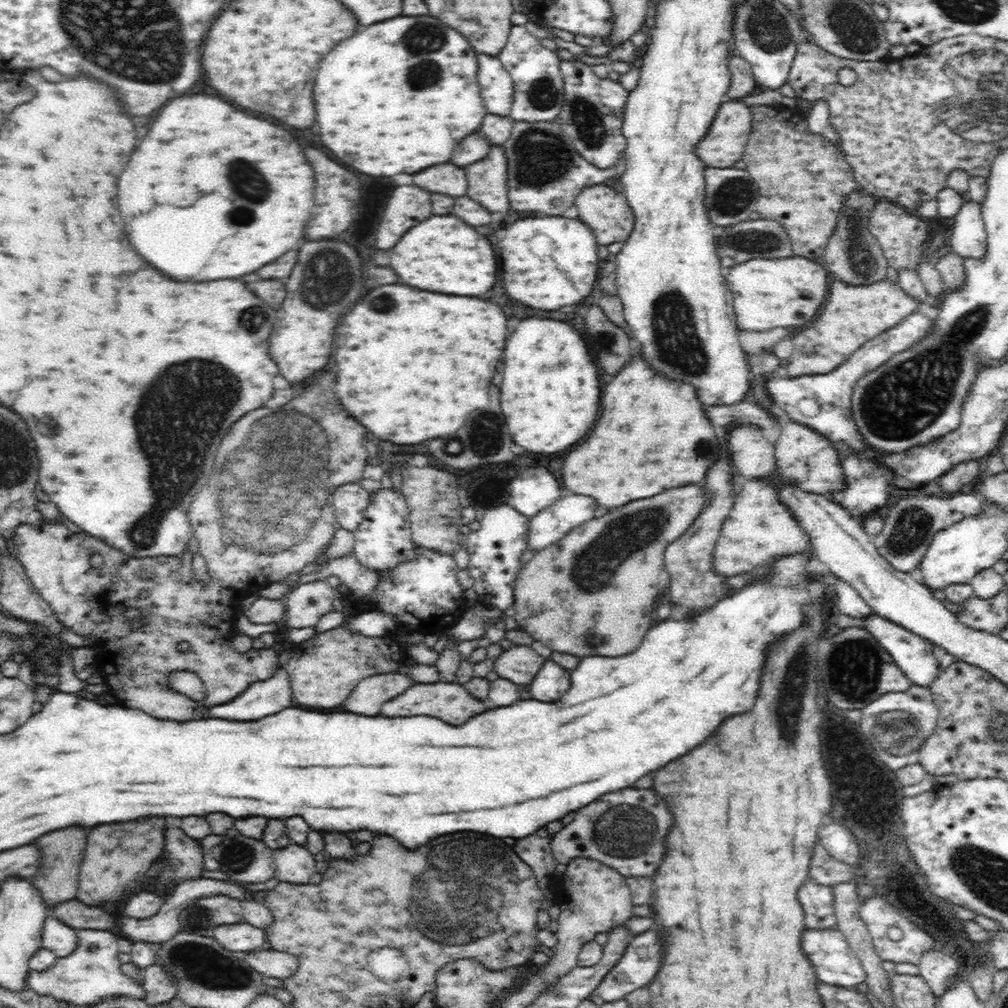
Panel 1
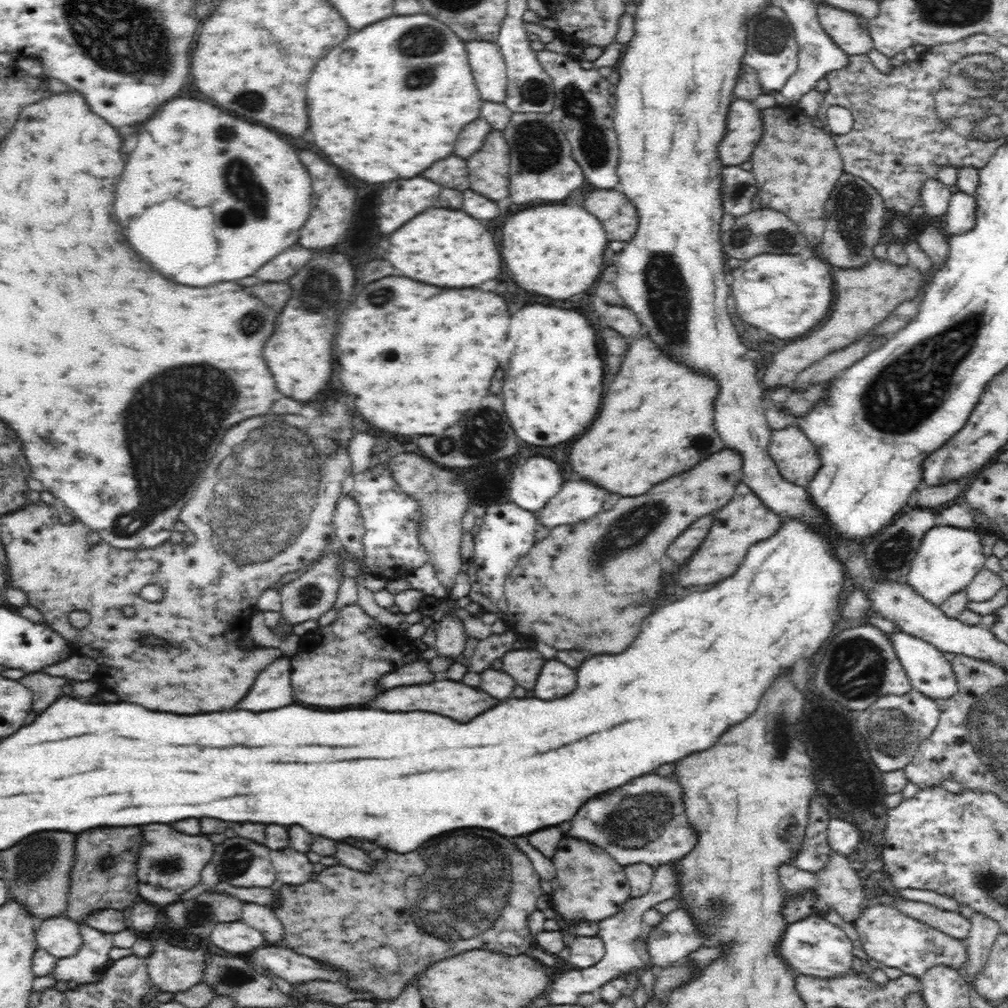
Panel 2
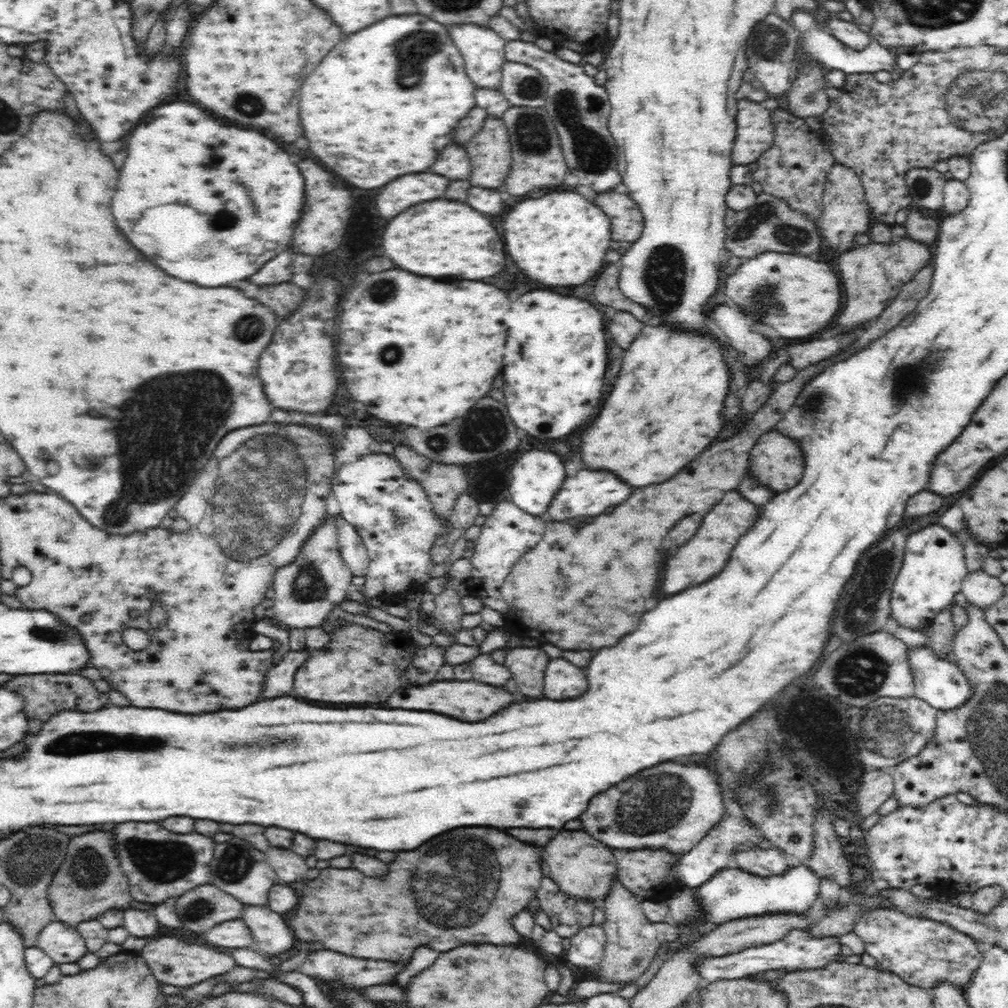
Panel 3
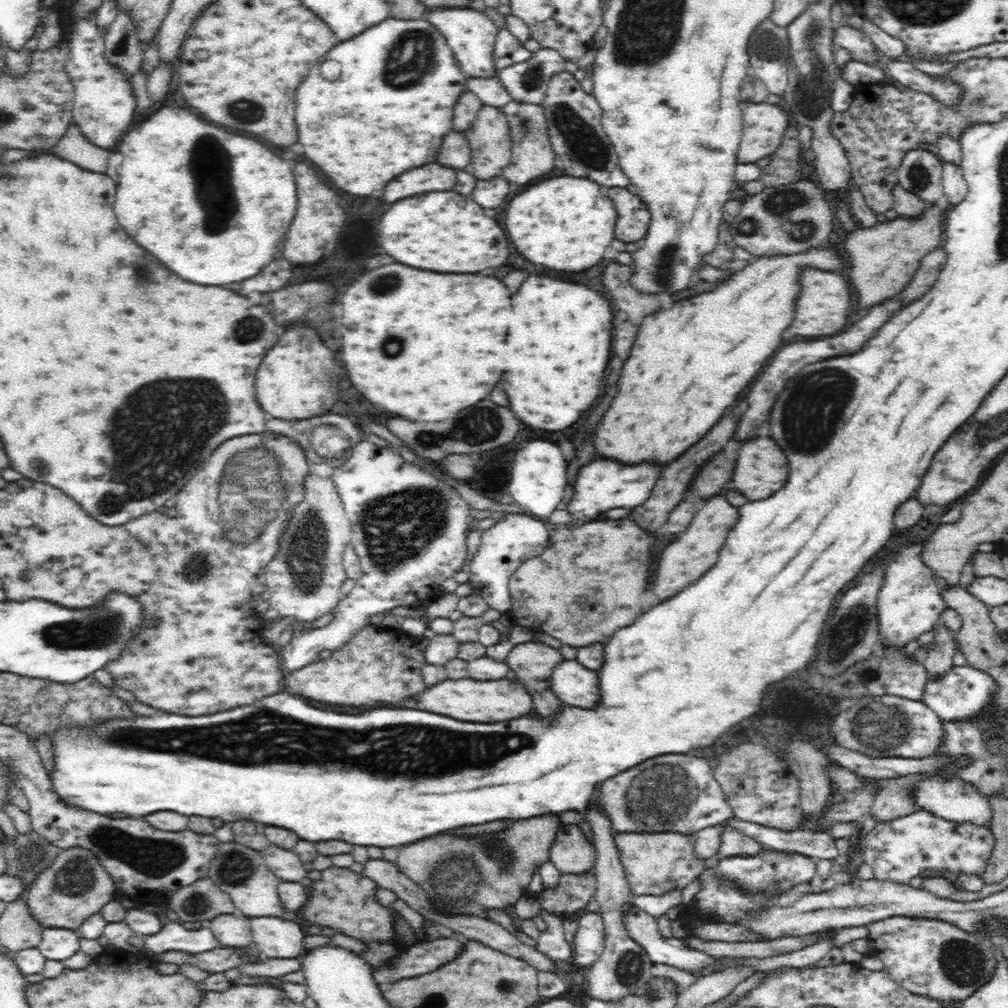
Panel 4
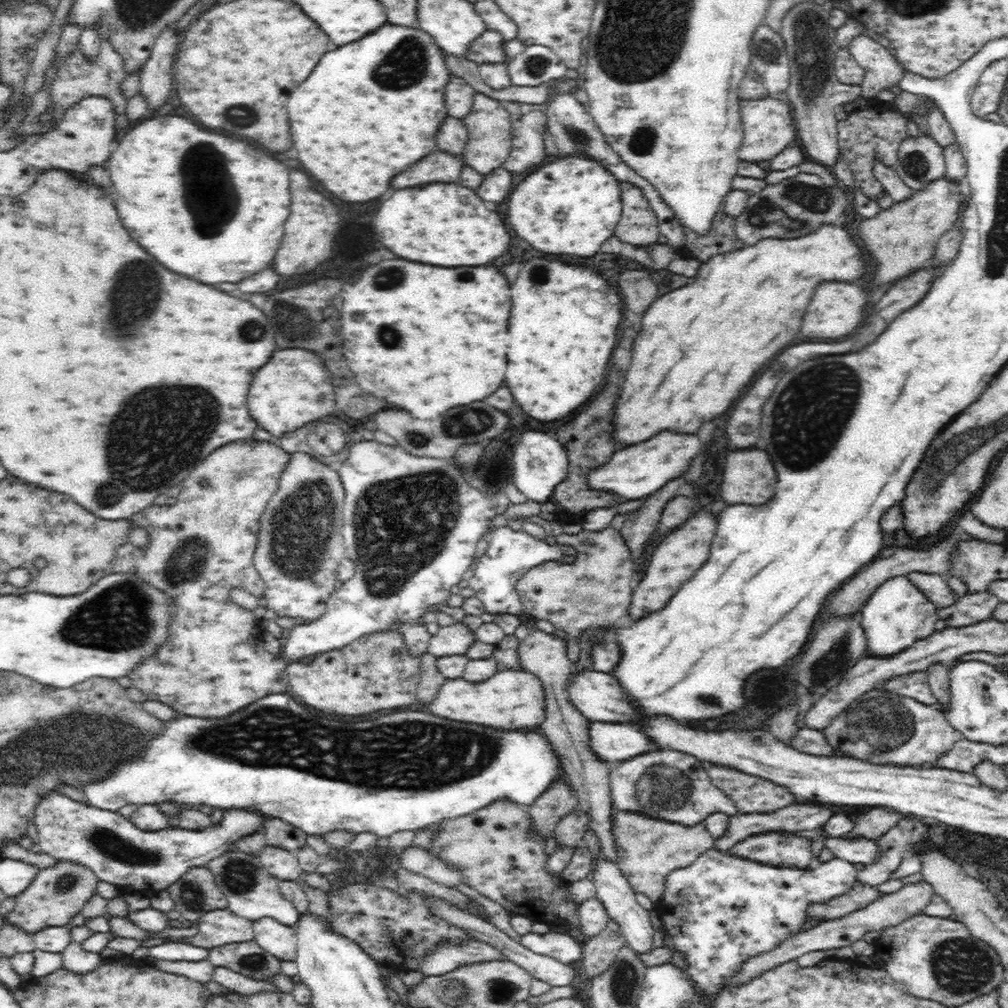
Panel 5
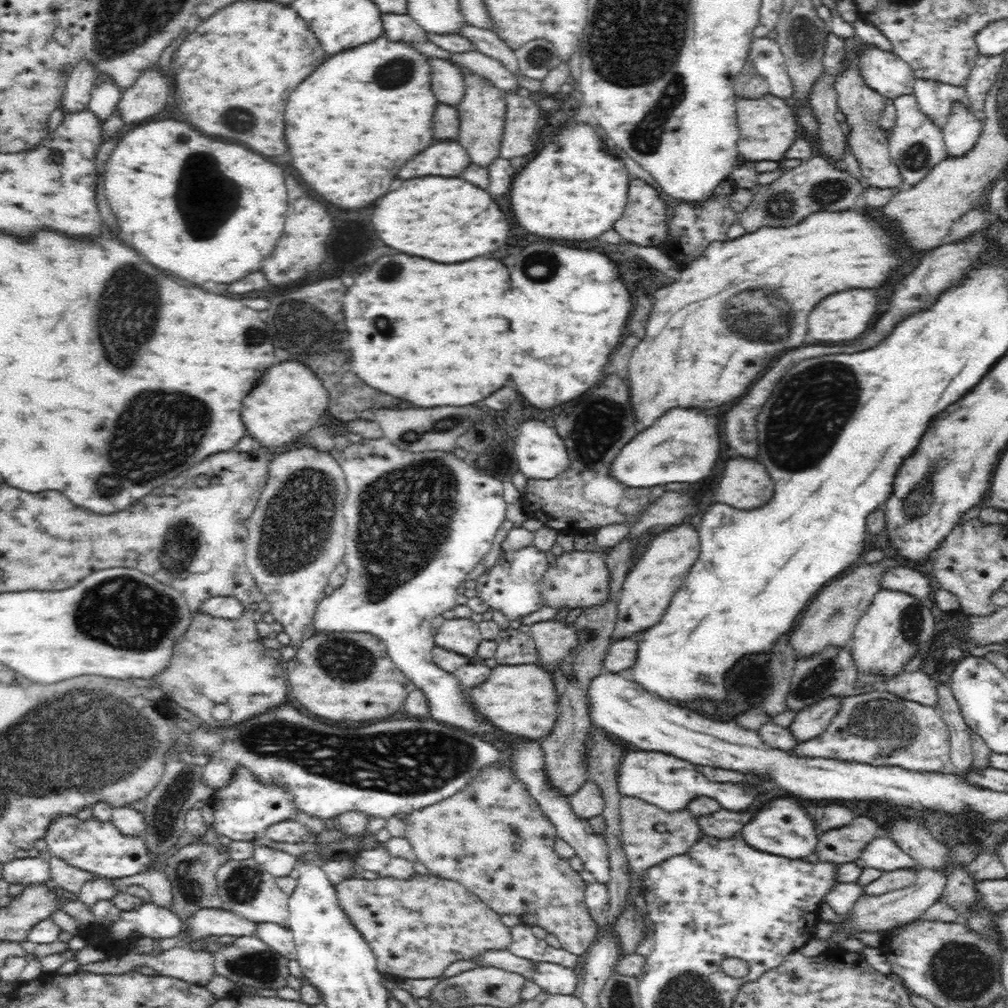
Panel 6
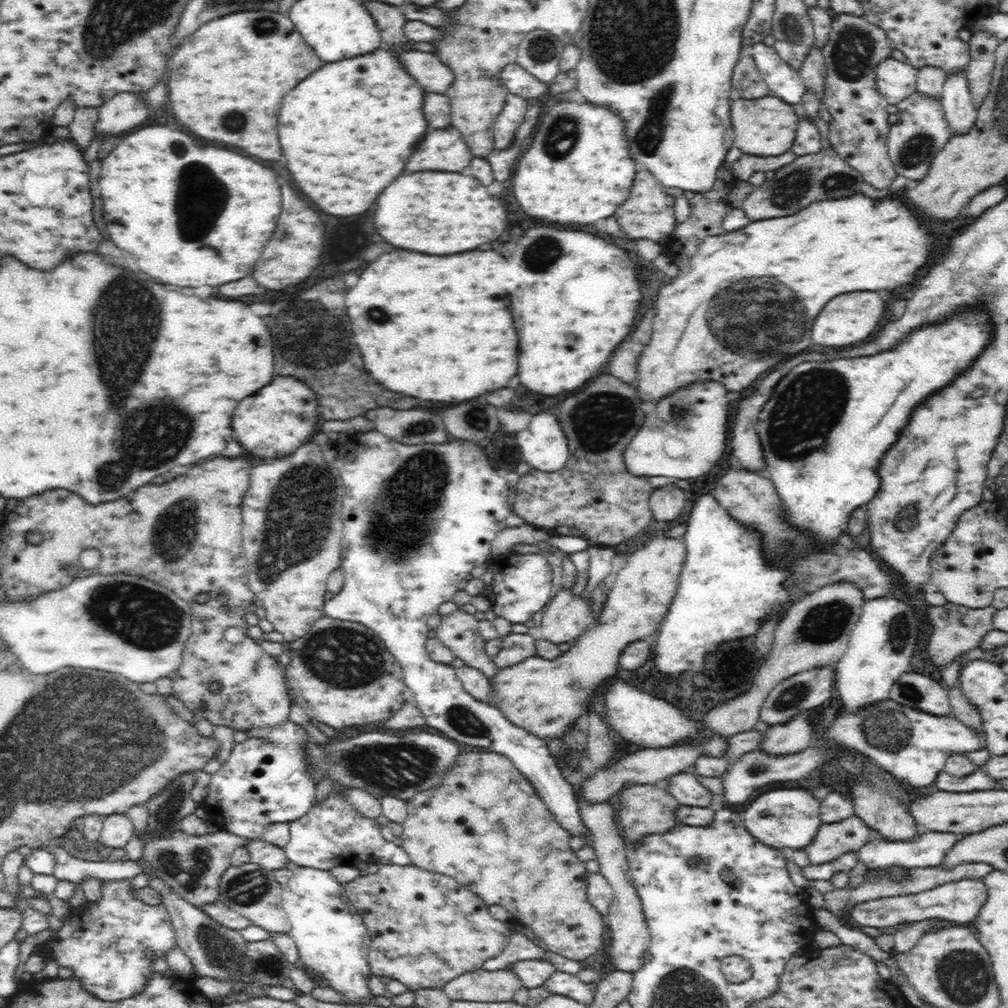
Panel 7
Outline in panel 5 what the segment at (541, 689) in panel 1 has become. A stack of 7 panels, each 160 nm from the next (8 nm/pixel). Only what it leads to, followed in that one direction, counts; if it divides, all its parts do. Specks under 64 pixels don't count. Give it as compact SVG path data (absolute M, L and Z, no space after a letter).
M593 668L573 672L566 684L568 699L591 722L630 722L630 720L642 720L638 708L630 704L630 698L622 688L618 688L618 679L612 673L598 672Z

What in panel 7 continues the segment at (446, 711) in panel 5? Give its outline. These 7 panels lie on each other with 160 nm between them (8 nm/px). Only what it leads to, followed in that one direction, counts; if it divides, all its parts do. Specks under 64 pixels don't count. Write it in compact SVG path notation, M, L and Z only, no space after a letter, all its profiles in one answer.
M654 538L640 545L640 550L626 557L628 562L617 574L612 589L605 598L604 608L586 630L574 640L574 645L566 652L561 652L555 659L548 660L538 655L526 658L514 666L499 668L496 676L490 680L489 703L498 707L502 714L522 729L546 740L559 738L581 721L588 706L592 706L592 698L602 690L608 678L618 672L618 658L626 645L654 634L665 620L672 598L677 591L678 579L686 560L686 546L683 540L674 538Z

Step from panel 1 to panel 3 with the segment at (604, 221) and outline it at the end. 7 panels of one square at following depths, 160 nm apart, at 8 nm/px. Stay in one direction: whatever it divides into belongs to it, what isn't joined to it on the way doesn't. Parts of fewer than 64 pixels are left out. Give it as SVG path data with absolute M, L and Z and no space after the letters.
M606 191L596 194L594 204L610 217L611 237L618 242L634 242L640 238L643 216L634 199L628 194Z

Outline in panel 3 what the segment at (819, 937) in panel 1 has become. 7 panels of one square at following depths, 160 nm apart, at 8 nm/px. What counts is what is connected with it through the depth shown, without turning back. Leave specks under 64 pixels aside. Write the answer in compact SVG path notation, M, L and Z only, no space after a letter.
M790 930L782 940L776 940L772 944L748 948L741 952L730 954L730 956L720 956L720 958L702 958L696 966L696 971L707 982L718 980L737 980L745 977L758 976L760 973L770 970L802 971L820 970L826 968L828 964L836 962L842 956L841 945L838 937L824 936L824 938L812 938L809 930Z

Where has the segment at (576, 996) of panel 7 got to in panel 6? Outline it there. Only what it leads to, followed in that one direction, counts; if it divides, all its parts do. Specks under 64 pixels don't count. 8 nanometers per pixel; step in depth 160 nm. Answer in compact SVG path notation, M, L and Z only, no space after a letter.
M535 962L532 981L549 995L574 995L579 979L578 969L572 970L548 962Z

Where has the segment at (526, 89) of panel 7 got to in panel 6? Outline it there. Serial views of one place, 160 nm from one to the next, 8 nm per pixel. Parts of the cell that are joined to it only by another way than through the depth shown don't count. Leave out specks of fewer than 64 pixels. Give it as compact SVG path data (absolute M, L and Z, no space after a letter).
M476 51L464 52L464 54L450 53L449 60L453 64L465 66L472 74L480 75L505 92L512 93L521 88L516 76L510 70L506 69L500 61L487 55L480 55Z

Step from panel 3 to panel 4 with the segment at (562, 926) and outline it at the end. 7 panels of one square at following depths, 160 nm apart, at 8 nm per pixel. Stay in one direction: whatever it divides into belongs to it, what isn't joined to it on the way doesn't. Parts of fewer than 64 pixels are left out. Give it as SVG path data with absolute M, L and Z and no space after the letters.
M594 870L584 873L563 873L554 890L543 890L538 897L544 915L556 916L562 920L586 912L586 905L592 901L596 892Z

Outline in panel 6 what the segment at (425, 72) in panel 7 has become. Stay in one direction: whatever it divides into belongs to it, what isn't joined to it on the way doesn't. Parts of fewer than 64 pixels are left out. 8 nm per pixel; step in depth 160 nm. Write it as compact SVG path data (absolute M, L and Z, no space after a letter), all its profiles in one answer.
M428 57L431 68L431 89L437 100L456 107L466 98L464 74L456 65L436 57Z

